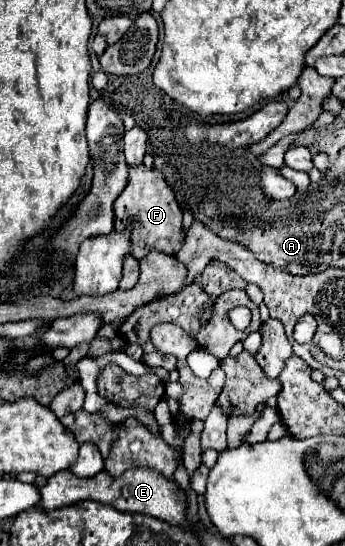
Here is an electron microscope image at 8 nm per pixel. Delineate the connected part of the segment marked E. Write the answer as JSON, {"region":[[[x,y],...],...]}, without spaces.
{"region":[[[131,469],[131,471],[123,473],[123,477],[119,477],[119,479],[113,479],[107,471],[101,471],[91,479],[79,479],[71,471],[59,471],[59,473],[49,477],[49,481],[39,489],[39,493],[41,493],[41,499],[39,499],[39,503],[35,507],[43,509],[43,511],[63,509],[67,505],[91,499],[91,501],[111,505],[111,507],[115,507],[119,511],[147,513],[147,515],[163,519],[163,521],[167,521],[171,525],[189,527],[185,523],[187,495],[175,483],[167,481],[165,477],[159,477],[159,473],[155,473],[153,469]]]}

